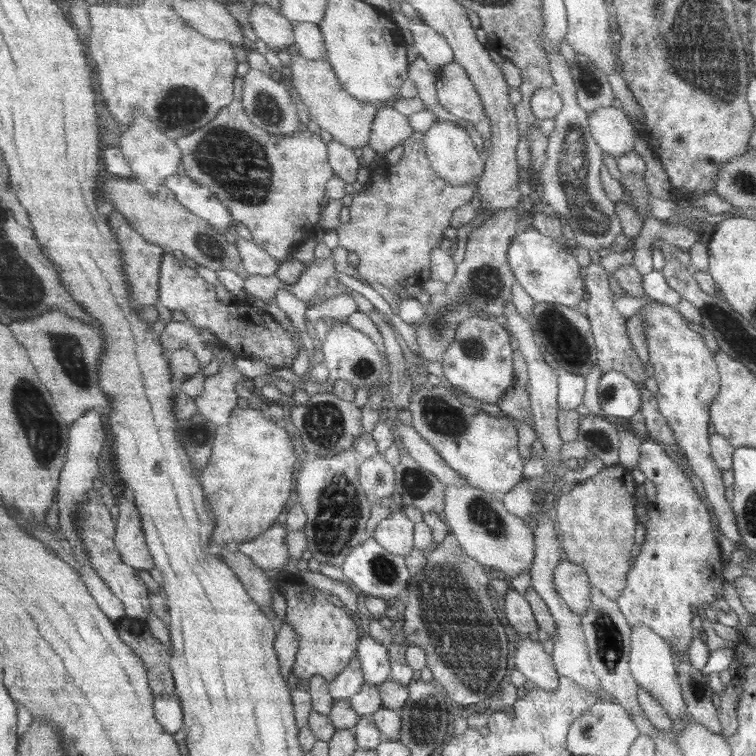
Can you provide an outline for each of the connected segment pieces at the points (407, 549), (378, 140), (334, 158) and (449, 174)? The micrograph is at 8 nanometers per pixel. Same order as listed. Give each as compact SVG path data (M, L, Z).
M403 510L391 513L374 530L373 538L389 552L407 556L414 550L414 521Z
M382 106L377 113L374 121L374 128L371 135L369 146L376 152L386 152L397 148L398 144L404 144L407 139L414 135L414 129L411 127L410 118L399 112L394 106Z
M331 139L328 143L328 149L334 174L342 178L346 183L360 182L360 175L364 168L360 158L355 156L354 148Z
M444 119L444 121L433 124L433 127L426 132L422 141L426 144L426 155L430 157L430 163L435 172L453 185L463 186L473 183L477 176L482 176L486 170L485 154L477 152L471 136L465 128Z

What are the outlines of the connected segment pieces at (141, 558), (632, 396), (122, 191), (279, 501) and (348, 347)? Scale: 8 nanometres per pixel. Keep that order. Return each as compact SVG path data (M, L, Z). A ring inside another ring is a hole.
M121 497L119 506L114 511L117 519L115 542L119 554L127 564L150 572L156 564L147 546L138 505L134 500Z
M611 370L600 376L597 403L607 419L623 422L640 409L640 395L629 378Z
M135 175L127 177L127 180L123 177L117 180L117 177L113 176L105 182L105 196L105 200L110 199L109 202L112 202L114 208L122 212L130 224L153 244L170 248L172 251L180 250L185 258L188 257L215 272L228 268L244 279L250 275L243 266L237 245L231 243L230 239L227 240L227 236L220 233L207 220L185 208L167 186L160 187L157 193L150 193Z
M236 407L230 423L217 427L212 452L213 458L201 474L201 484L217 518L212 544L219 549L229 542L249 542L277 522L293 494L297 456L291 438L266 412Z
M337 324L328 330L325 341L321 344L324 355L324 366L329 372L330 383L344 380L357 388L376 387L388 378L389 371L383 362L378 346L366 333L347 324Z

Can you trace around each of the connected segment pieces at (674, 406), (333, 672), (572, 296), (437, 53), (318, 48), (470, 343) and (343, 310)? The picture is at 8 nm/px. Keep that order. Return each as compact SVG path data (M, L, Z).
M654 300L644 304L637 313L642 316L641 326L648 363L653 368L653 379L657 383L657 394L654 396L657 412L663 416L671 429L680 454L685 456L692 474L701 481L705 496L713 507L718 530L725 538L729 538L736 548L740 548L743 542L737 532L730 504L725 500L721 471L713 464L708 443L709 406L718 394L720 385L712 353L703 343L703 338L697 332L689 330L684 318L668 304Z
M298 573L281 574L278 578L279 583L283 579L287 580L282 590L287 604L283 623L295 627L300 642L293 673L302 684L315 675L329 682L335 680L358 654L358 646L363 637L359 621L345 607L335 606L325 592L305 583Z
M525 225L512 240L508 252L510 267L527 294L534 302L560 304L575 309L577 302L583 298L583 282L579 276L579 267L572 254L567 254L555 238L540 233L537 229Z
M409 21L407 28L413 35L414 46L425 60L432 66L451 64L454 58L454 50L449 41L439 34L434 28L424 22Z
M312 22L294 23L295 46L301 56L309 60L328 58L328 50L321 27Z
M475 315L464 320L458 327L455 342L445 352L442 363L445 379L477 401L499 405L516 382L511 337L509 330L493 317L485 319Z
M347 291L311 306L307 318L309 320L317 320L317 318L325 320L325 318L329 317L338 320L338 322L346 322L349 316L355 314L361 308L353 294Z

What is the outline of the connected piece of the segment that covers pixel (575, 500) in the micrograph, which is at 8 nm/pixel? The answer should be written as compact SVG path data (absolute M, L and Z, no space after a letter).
M621 465L604 467L585 481L554 494L551 505L555 509L554 524L559 528L559 544L567 560L584 568L590 586L617 600L625 588L626 572L634 563L631 546L637 523L633 513L635 486L630 470Z

